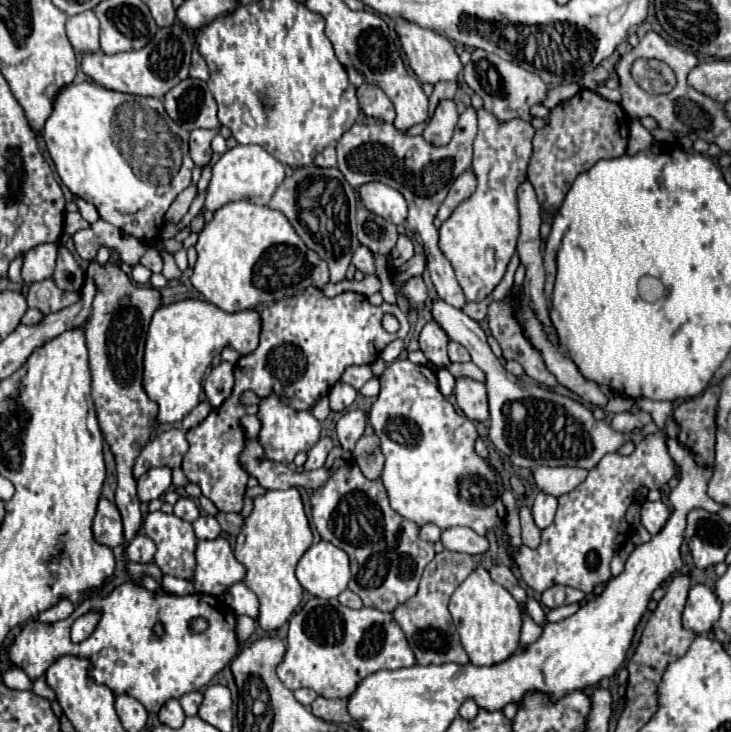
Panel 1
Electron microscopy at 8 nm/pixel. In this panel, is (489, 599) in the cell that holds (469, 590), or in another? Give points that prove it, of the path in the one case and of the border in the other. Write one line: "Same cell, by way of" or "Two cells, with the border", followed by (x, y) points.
Same cell, by way of (479, 590)

